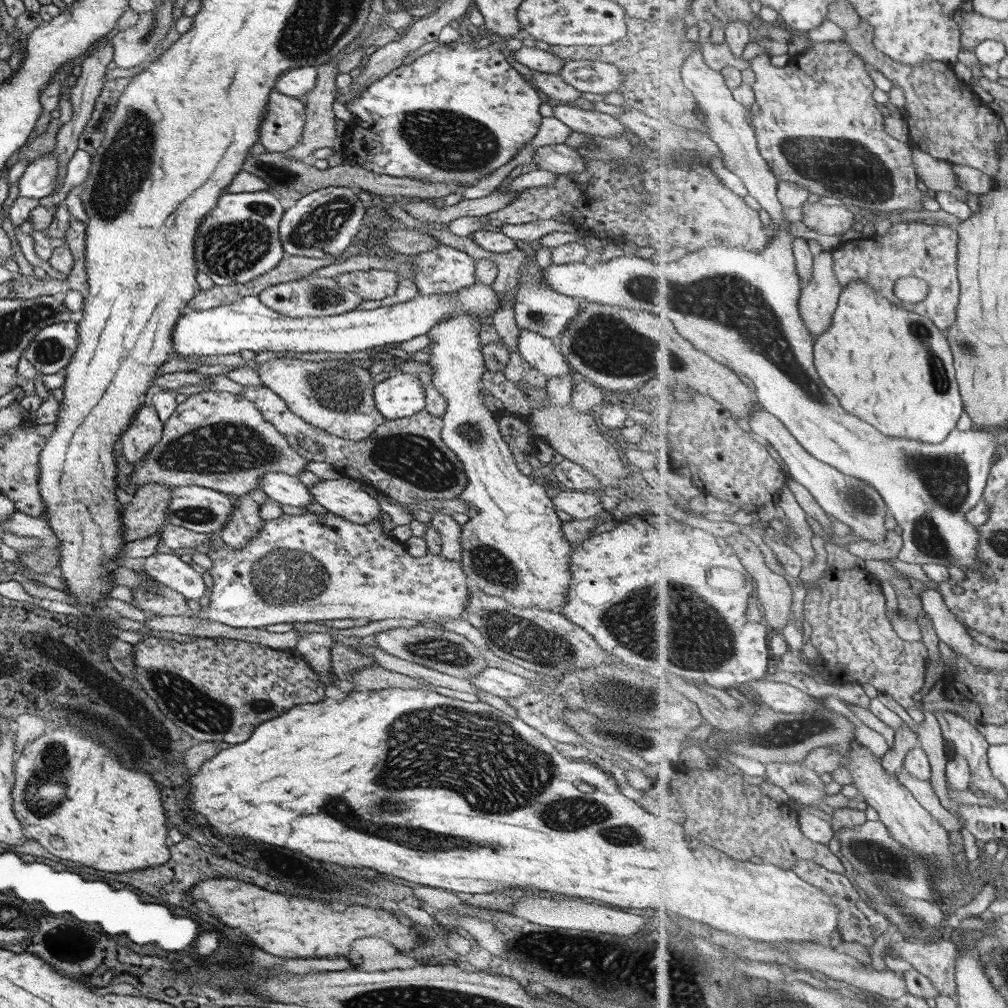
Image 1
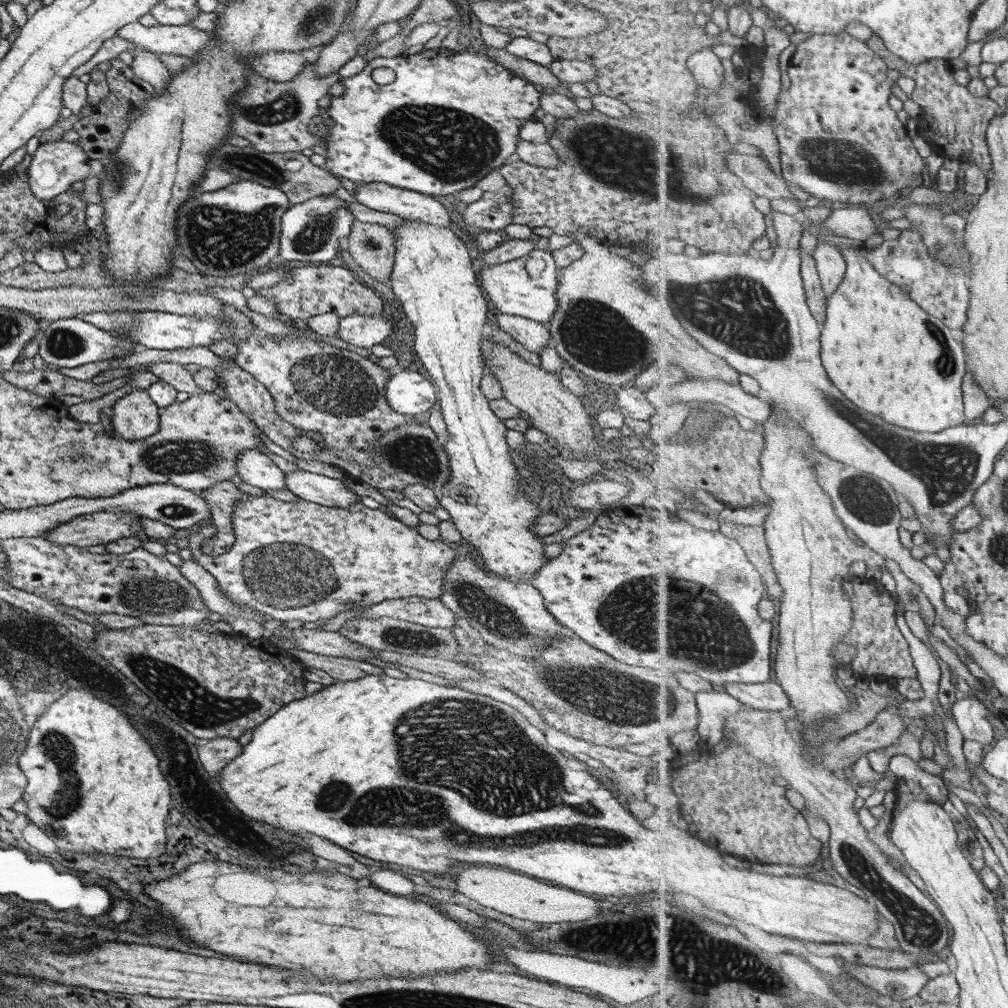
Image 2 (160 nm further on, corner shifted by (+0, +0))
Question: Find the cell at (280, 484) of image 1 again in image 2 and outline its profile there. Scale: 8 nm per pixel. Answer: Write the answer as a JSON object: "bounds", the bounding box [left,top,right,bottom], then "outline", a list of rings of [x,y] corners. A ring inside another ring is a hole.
{"bounds":[234,449,284,489],"outline":[[[257,449],[241,451],[234,460],[236,475],[251,486],[261,489],[284,488],[284,472]]]}

